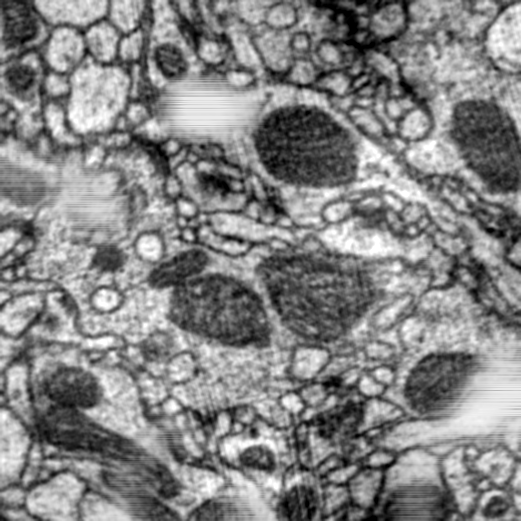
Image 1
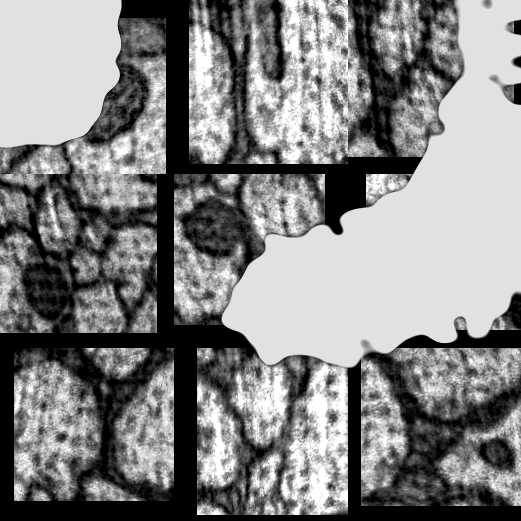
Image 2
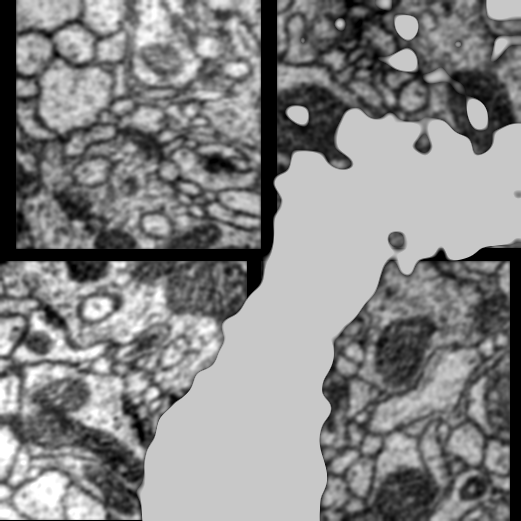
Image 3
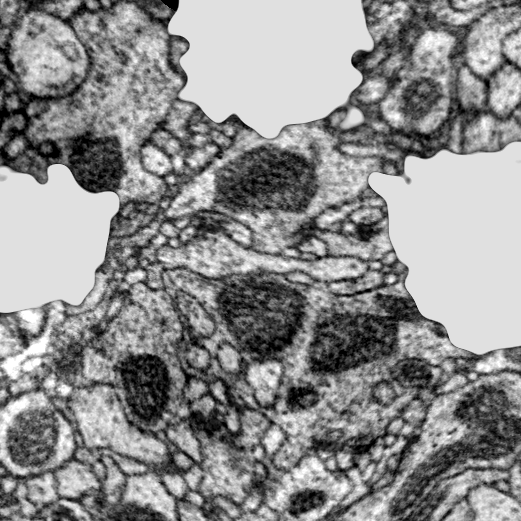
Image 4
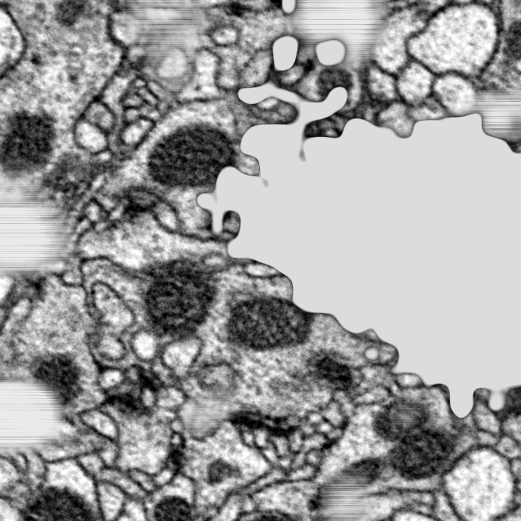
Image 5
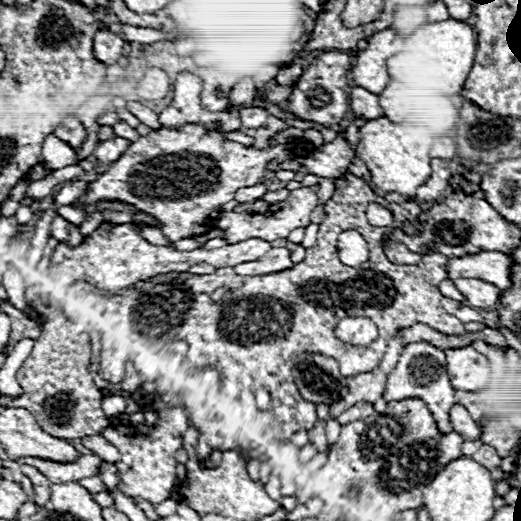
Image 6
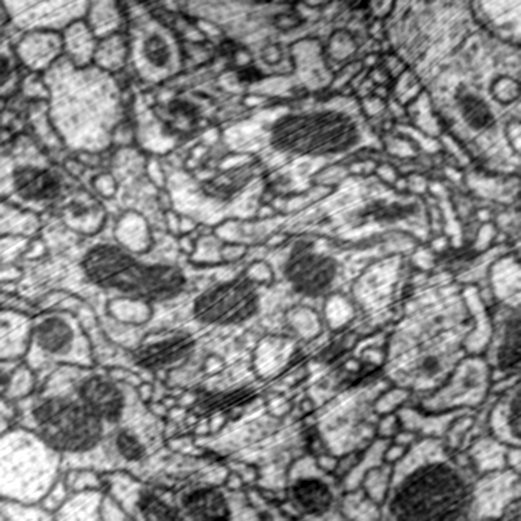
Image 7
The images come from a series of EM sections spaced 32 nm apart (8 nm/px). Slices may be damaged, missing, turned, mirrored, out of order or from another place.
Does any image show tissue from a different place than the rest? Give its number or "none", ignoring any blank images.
2

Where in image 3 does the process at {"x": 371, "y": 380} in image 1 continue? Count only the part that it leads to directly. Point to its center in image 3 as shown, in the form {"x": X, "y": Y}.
{"x": 346, "y": 369}

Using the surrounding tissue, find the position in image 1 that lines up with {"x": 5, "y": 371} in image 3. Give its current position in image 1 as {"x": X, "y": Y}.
{"x": 15, "y": 354}

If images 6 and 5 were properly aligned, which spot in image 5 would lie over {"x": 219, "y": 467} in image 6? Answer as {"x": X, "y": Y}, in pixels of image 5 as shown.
{"x": 215, "y": 434}

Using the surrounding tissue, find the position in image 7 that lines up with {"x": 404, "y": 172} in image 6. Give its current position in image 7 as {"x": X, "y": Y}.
{"x": 76, "y": 123}

